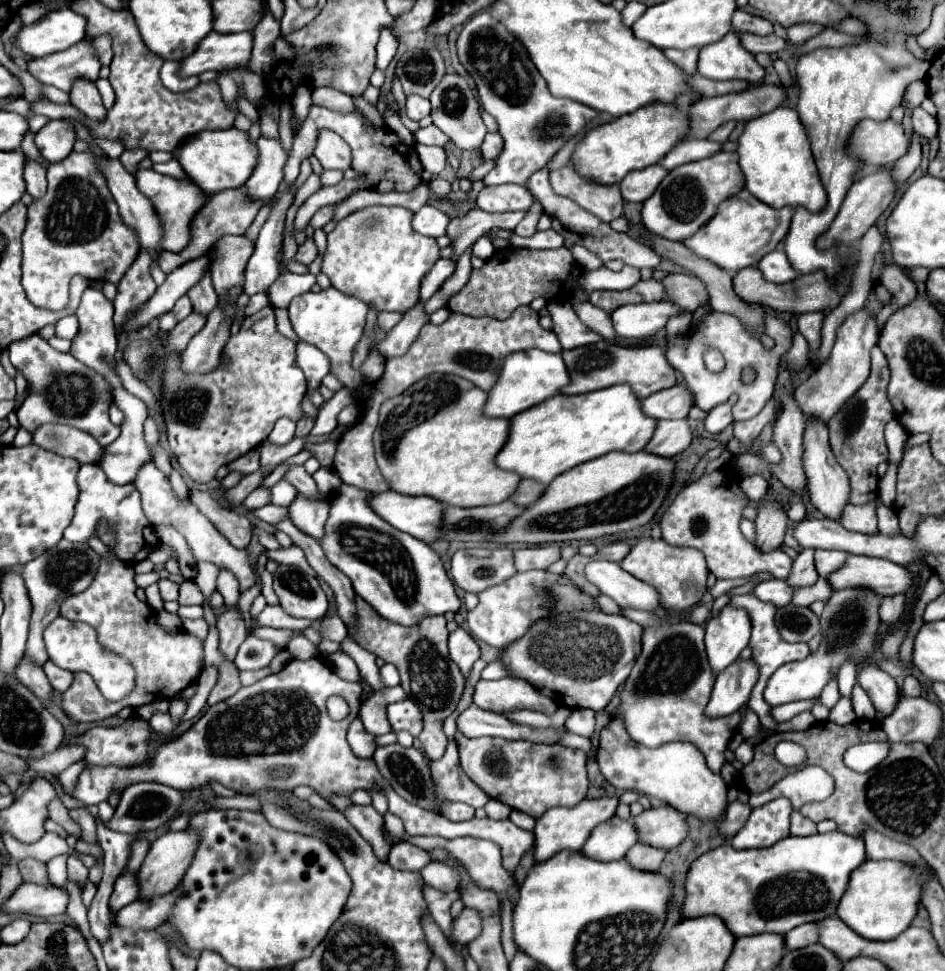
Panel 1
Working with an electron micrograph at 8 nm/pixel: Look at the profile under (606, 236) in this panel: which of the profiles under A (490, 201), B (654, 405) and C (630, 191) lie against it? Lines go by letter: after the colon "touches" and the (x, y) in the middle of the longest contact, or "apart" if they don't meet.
A: touches (529, 191)
B: apart
C: apart

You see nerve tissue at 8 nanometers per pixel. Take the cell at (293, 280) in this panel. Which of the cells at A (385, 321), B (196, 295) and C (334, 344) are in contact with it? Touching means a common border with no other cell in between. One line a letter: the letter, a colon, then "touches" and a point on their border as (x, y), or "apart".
A: apart
B: apart
C: touches (295, 297)

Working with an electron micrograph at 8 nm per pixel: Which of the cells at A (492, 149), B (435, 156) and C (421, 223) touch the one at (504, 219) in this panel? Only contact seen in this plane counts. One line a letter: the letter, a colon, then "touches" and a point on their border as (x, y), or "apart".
A: apart
B: apart
C: touches (447, 226)

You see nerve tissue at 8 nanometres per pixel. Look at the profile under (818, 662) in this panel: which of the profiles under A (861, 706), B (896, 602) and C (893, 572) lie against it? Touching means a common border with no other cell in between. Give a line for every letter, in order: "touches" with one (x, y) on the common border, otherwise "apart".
A: apart
B: touches (878, 610)
C: touches (859, 588)

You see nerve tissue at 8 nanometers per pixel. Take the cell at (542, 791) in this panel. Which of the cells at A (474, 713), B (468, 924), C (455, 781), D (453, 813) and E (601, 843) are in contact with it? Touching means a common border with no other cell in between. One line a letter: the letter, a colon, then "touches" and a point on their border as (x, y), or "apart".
A: touches (505, 738)
B: apart
C: touches (467, 774)
D: apart
E: apart

